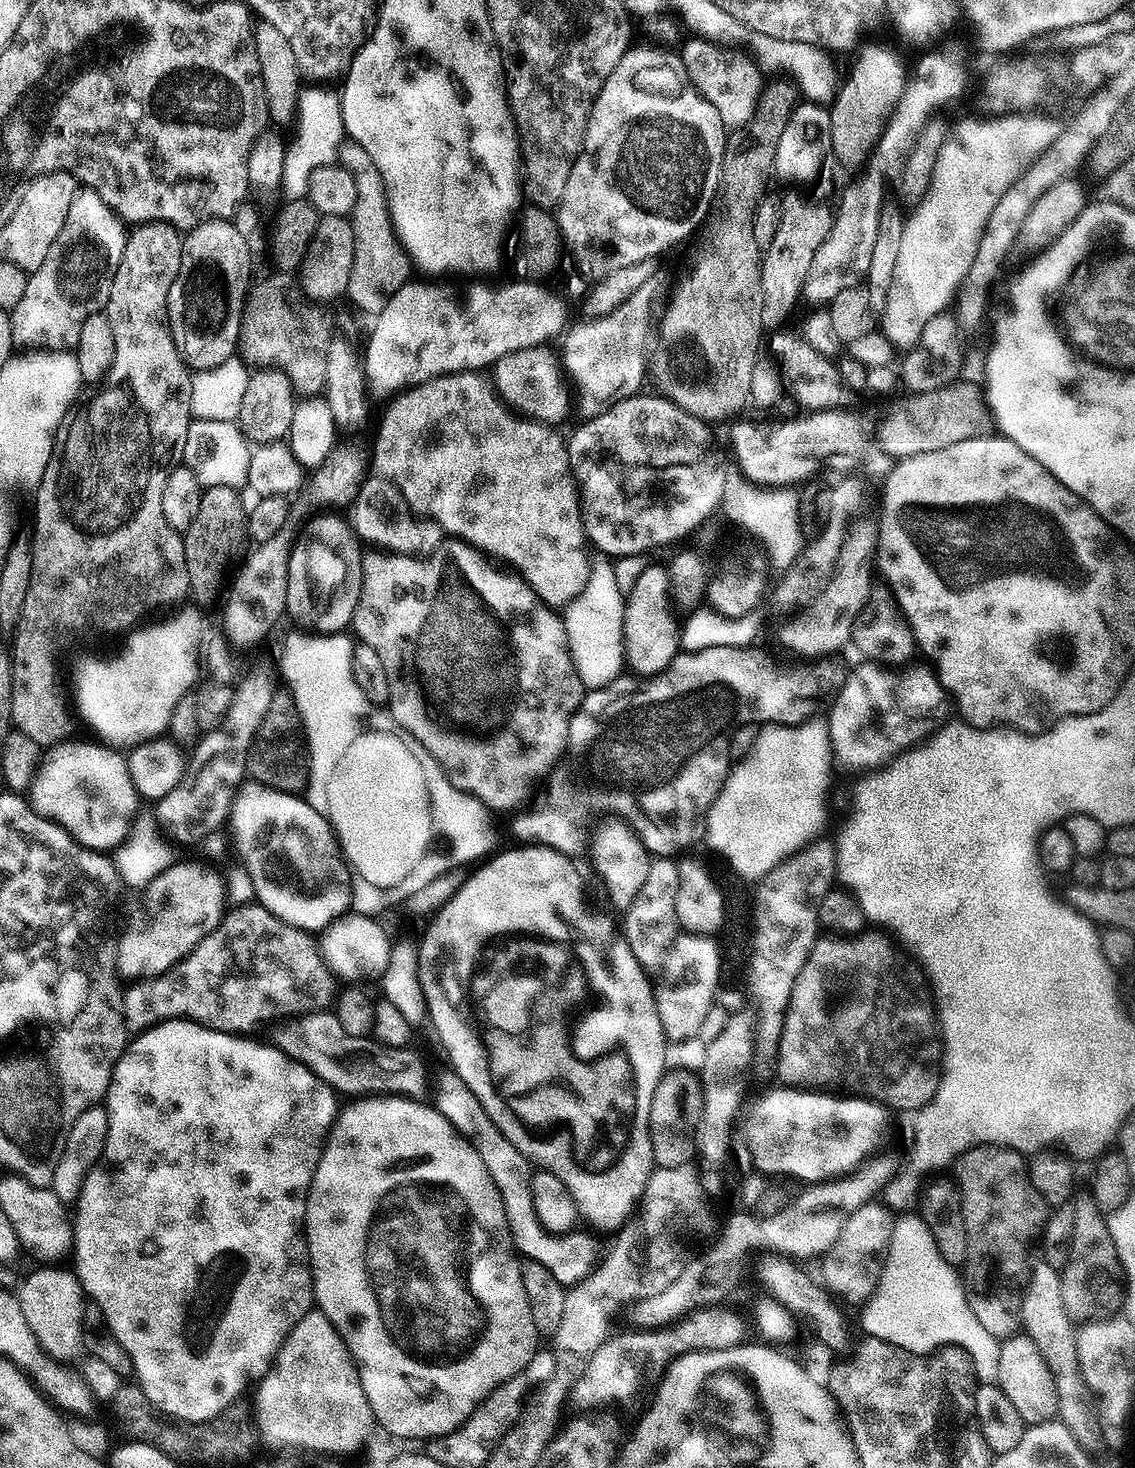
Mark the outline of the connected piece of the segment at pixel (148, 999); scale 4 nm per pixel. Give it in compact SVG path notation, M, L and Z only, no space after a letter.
M249 902L225 911L220 924L167 972L129 983L122 996L122 1007L124 1024L132 1034L166 1020L193 1020L219 1032L252 1034L259 1024L271 1020L283 1021L331 1009L337 991L338 980L324 960L317 937L303 928L284 924L282 918L270 914L260 903Z

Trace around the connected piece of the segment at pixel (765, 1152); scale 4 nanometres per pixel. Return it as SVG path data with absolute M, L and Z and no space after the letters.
M775 1087L754 1097L752 1101L749 1099L738 1120L740 1136L752 1159L752 1168L765 1177L793 1176L796 1180L805 1180L803 1183L808 1186L847 1177L875 1153L872 1151L879 1146L880 1135L888 1128L889 1109L874 1100L851 1094L829 1094L824 1090Z

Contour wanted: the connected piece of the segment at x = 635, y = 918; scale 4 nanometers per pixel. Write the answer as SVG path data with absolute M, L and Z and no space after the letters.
M657 857L649 863L645 883L633 904L623 913L624 941L630 946L634 958L638 958L638 962L646 970L659 970L664 967L666 954L681 931L678 915L675 914L677 891L678 872L675 861L669 857Z

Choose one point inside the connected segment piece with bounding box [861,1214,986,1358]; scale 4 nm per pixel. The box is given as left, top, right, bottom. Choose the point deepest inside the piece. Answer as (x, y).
(920, 1304)

